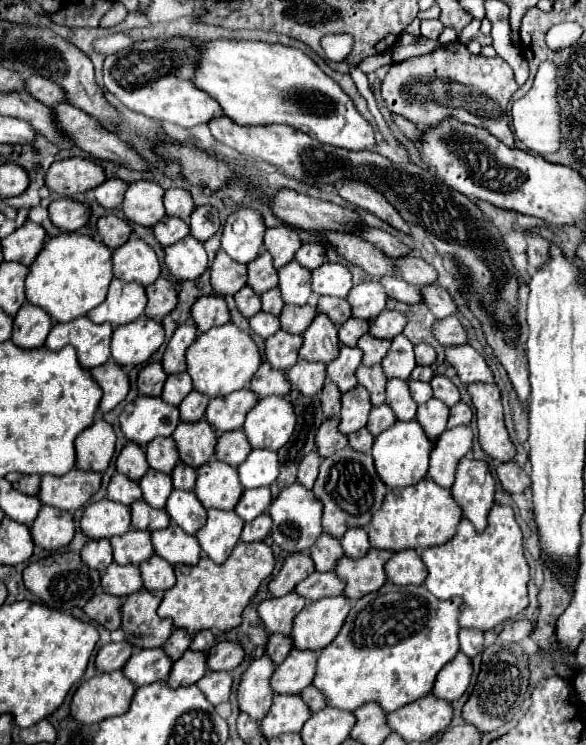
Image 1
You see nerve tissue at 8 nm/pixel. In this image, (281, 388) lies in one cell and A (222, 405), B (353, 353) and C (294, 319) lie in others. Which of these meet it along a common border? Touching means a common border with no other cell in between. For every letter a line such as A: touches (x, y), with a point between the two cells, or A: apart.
A: touches (253, 393)
B: apart
C: apart

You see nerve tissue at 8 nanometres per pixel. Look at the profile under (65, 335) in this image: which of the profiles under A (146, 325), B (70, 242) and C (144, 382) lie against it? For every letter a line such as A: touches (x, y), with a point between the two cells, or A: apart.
A: touches (109, 344)
B: touches (70, 320)
C: apart

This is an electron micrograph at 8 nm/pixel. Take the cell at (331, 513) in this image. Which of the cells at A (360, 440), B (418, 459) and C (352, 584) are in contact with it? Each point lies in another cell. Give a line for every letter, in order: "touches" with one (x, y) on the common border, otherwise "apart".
A: touches (357, 451)
B: touches (376, 472)
C: apart

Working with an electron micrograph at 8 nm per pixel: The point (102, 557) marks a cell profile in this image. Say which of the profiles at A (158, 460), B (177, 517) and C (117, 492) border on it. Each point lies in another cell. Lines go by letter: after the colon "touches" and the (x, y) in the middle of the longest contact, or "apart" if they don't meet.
A: apart
B: apart
C: apart

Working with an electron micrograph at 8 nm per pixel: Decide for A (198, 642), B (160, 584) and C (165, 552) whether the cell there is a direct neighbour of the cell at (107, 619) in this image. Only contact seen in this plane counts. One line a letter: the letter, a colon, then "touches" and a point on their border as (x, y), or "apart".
A: apart
B: apart
C: apart

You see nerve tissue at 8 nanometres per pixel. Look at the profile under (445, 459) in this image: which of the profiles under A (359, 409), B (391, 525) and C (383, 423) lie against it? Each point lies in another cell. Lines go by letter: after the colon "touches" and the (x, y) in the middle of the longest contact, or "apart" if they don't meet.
A: apart
B: touches (437, 484)
C: apart

